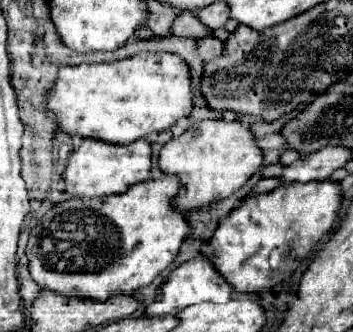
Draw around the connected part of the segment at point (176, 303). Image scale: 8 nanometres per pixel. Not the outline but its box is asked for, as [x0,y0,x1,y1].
[145,256,233,316]

